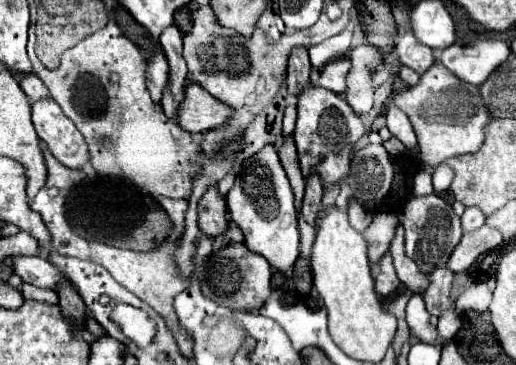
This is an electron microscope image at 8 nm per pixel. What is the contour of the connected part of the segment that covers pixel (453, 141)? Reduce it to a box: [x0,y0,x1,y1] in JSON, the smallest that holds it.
[391,61,489,167]

